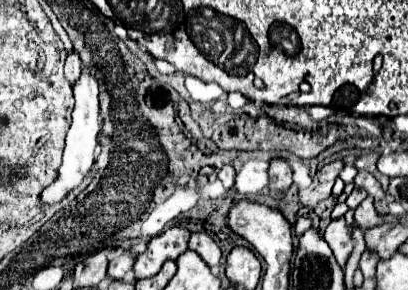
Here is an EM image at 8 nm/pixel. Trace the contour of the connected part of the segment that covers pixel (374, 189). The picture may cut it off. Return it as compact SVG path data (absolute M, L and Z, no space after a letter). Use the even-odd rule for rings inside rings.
M359 172L359 174L357 174L357 178L355 178L355 188L367 190L367 194L375 198L375 206L377 206L377 210L379 210L381 214L387 214L387 212L389 212L389 210L387 210L385 192L381 190L379 182L377 182L369 172Z

